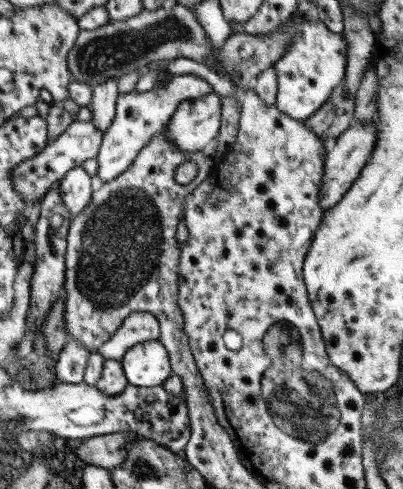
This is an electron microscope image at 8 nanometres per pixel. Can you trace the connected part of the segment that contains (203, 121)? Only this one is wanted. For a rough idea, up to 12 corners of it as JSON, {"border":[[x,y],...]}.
{"border":[[213,91],[179,103],[167,140],[187,155],[213,141],[222,108]]}

